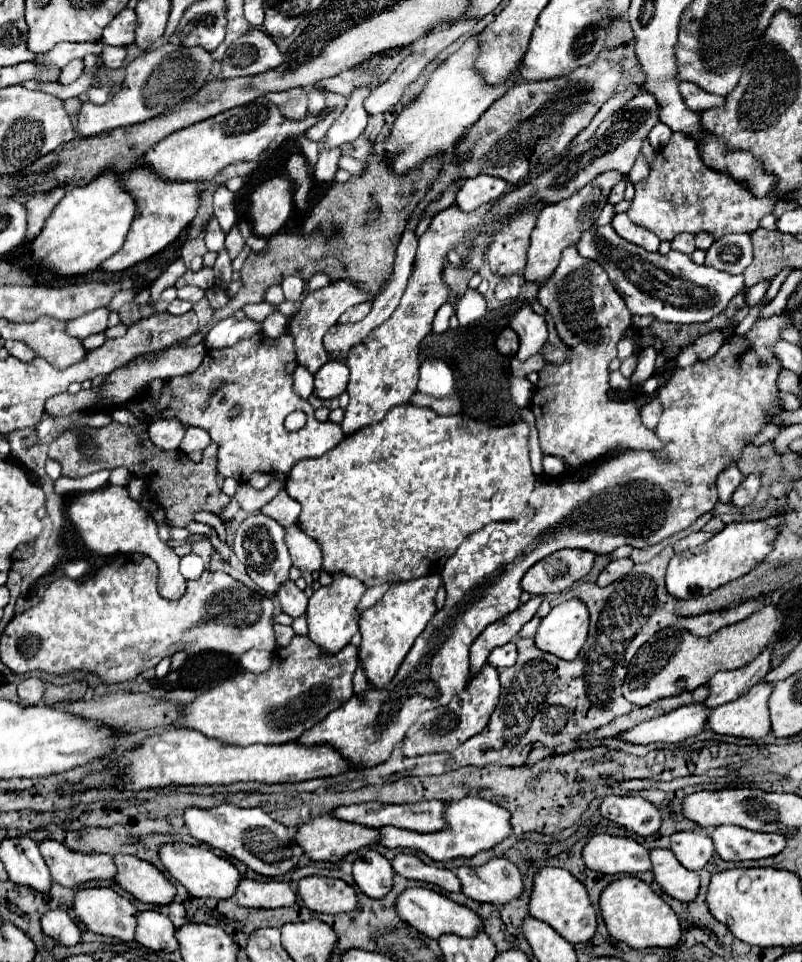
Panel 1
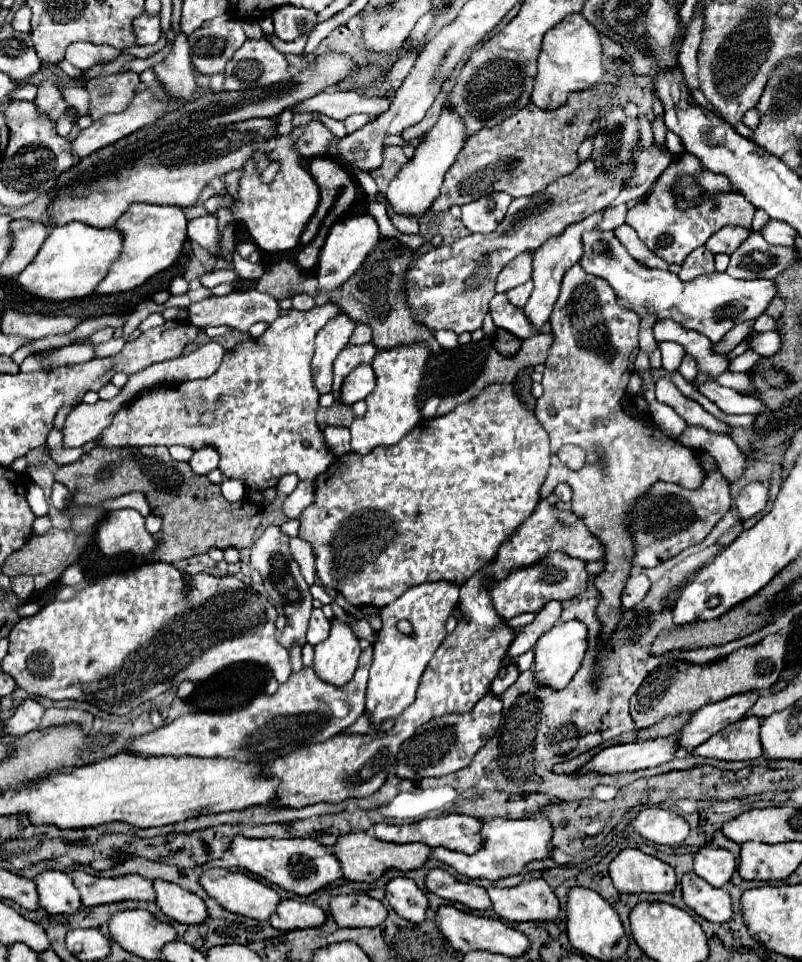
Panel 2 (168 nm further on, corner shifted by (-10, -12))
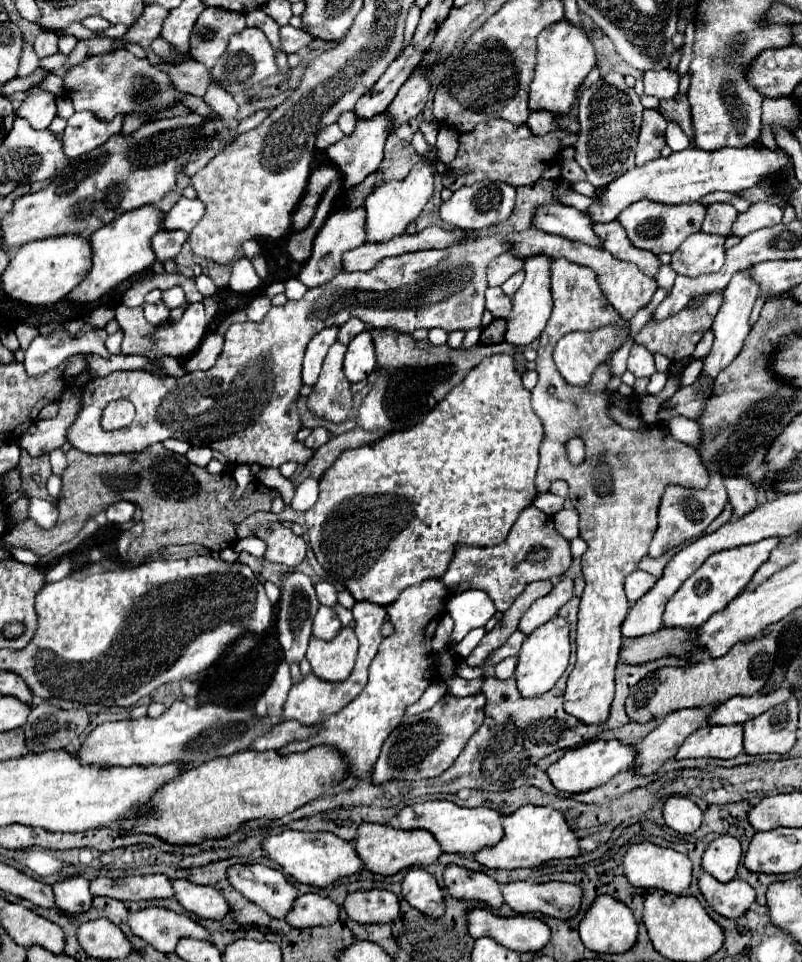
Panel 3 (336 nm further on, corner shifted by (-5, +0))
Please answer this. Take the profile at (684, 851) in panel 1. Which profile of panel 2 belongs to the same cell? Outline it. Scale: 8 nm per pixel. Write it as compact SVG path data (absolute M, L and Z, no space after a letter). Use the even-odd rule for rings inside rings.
M702 848L694 858L694 872L714 888L722 888L730 882L736 870L736 858L724 848Z

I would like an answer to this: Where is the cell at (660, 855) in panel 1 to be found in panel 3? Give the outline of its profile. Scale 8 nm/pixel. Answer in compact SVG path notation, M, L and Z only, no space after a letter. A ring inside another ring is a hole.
M701 872L697 886L699 886L699 892L703 894L705 902L717 914L721 914L725 918L741 916L755 900L755 890L739 878L733 878L731 882L723 884L723 882L715 880L711 874Z

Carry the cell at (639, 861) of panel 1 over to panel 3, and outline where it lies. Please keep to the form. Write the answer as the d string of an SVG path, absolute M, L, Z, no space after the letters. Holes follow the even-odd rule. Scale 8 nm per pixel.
M651 842L631 844L621 862L623 874L631 886L639 888L655 888L669 894L683 894L691 884L691 860L685 854L679 854L671 848L661 848Z

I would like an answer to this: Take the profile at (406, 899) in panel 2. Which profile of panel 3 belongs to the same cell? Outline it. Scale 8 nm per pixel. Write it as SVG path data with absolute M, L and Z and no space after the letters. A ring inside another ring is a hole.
M423 868L407 870L401 882L401 892L403 892L403 898L409 902L409 906L417 908L427 916L439 918L445 912L443 890L439 888L437 880Z

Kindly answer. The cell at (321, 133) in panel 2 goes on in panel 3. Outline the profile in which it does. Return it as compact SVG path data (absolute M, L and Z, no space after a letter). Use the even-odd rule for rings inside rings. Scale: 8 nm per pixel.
M331 124L331 126L325 126L325 128L319 132L315 146L317 146L319 150L325 150L327 146L331 146L331 144L339 142L341 138L343 138L343 132L341 132L341 128L339 128L337 124Z

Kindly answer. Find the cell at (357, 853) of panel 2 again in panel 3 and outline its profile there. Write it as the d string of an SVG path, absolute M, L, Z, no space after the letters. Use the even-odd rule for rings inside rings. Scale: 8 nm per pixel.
M361 824L357 828L353 846L355 846L357 856L363 860L363 866L373 874L383 874L383 876L391 876L407 866L433 864L433 862L437 862L437 858L443 852L441 846L437 844L437 840L431 836L431 832L395 830L395 828L383 826L383 824Z

